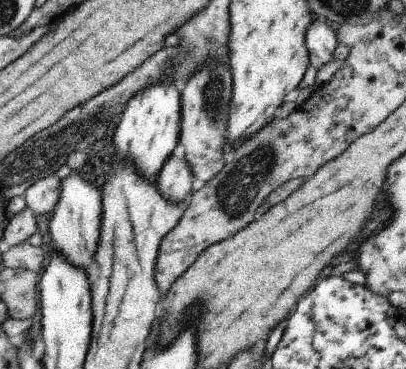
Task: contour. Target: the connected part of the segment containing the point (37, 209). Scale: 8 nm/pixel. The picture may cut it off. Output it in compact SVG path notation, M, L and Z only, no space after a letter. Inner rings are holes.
M54 174L32 184L24 194L27 207L35 214L53 212L54 208L58 205L60 181Z

